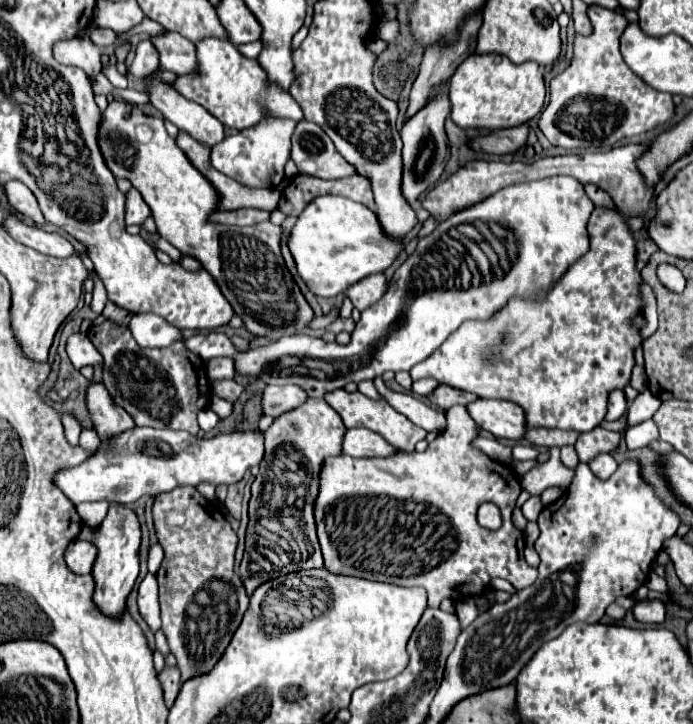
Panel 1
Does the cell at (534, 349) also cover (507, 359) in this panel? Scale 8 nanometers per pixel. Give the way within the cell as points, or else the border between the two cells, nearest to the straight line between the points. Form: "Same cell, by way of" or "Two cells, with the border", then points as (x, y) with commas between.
Same cell, by way of (536, 335), (507, 355)

